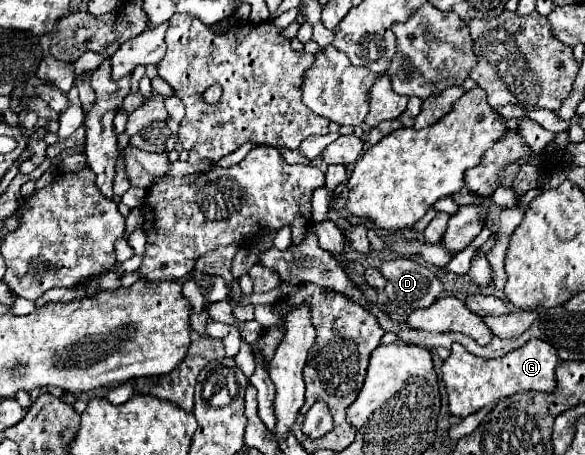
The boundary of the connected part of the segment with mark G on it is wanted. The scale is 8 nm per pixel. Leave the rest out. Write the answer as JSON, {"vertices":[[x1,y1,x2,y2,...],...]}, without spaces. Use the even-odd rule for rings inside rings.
{"vertices":[[531,339,523,347,499,359,475,357,463,345,453,343,451,355,441,367,445,389,449,395,449,411,451,415,459,415,461,419,465,419,467,415,473,415,485,405,489,405,491,401,497,401,515,393,525,393,525,391,551,393,557,387,557,381,555,381,557,363,559,363,559,357,555,347,541,339]]}

